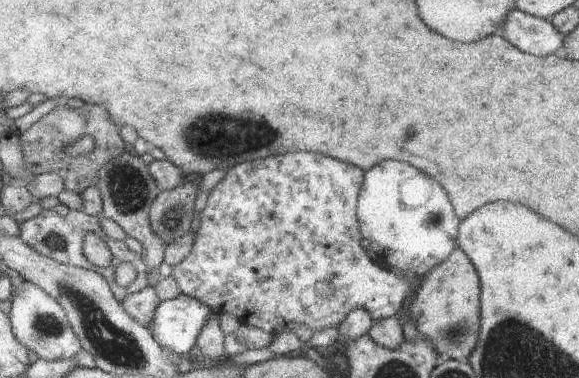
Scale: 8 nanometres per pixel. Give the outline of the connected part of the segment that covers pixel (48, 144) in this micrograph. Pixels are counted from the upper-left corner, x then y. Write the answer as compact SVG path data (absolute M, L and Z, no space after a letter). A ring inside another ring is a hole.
M59 103L24 134L26 136L21 135L21 143L24 145L26 168L36 176L58 173L64 180L65 190L76 194L82 194L88 187L98 187L100 168L124 153L126 146L120 137L120 126L112 122L108 110L100 105L84 104L79 109L73 109ZM84 136L94 137L97 142L94 152L86 156L68 156L64 148L76 144Z

